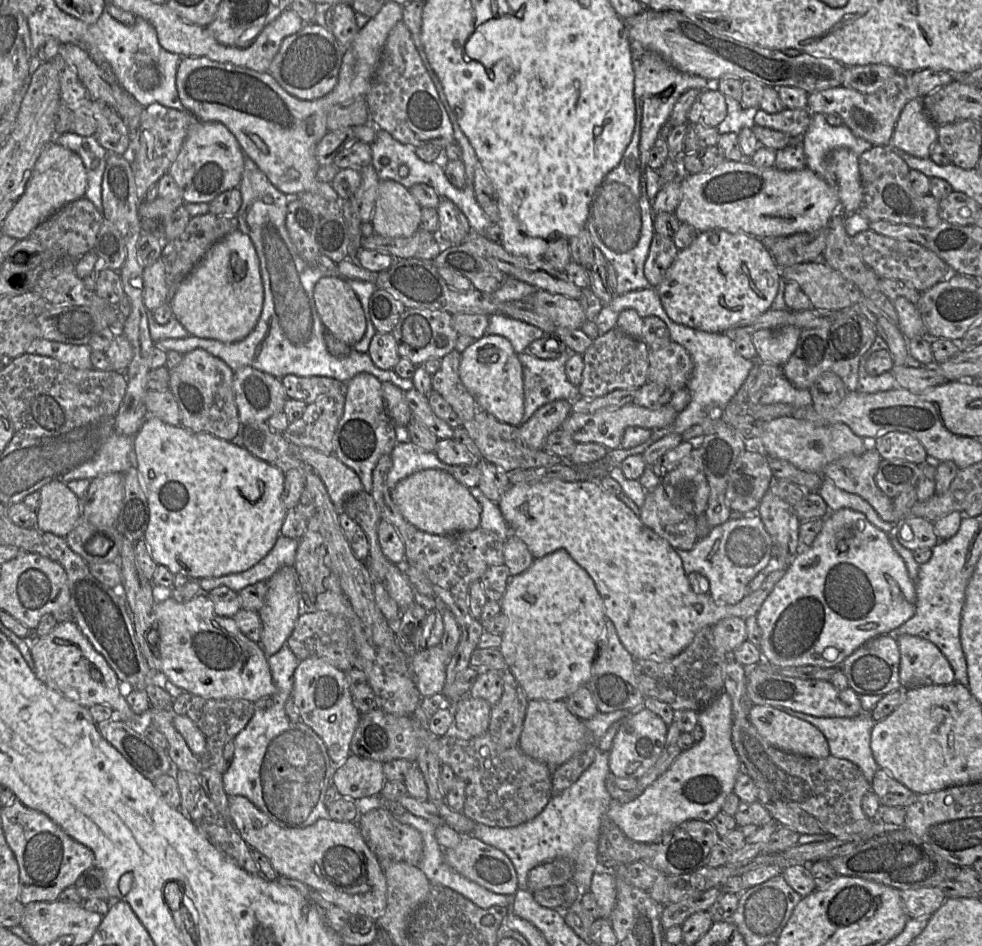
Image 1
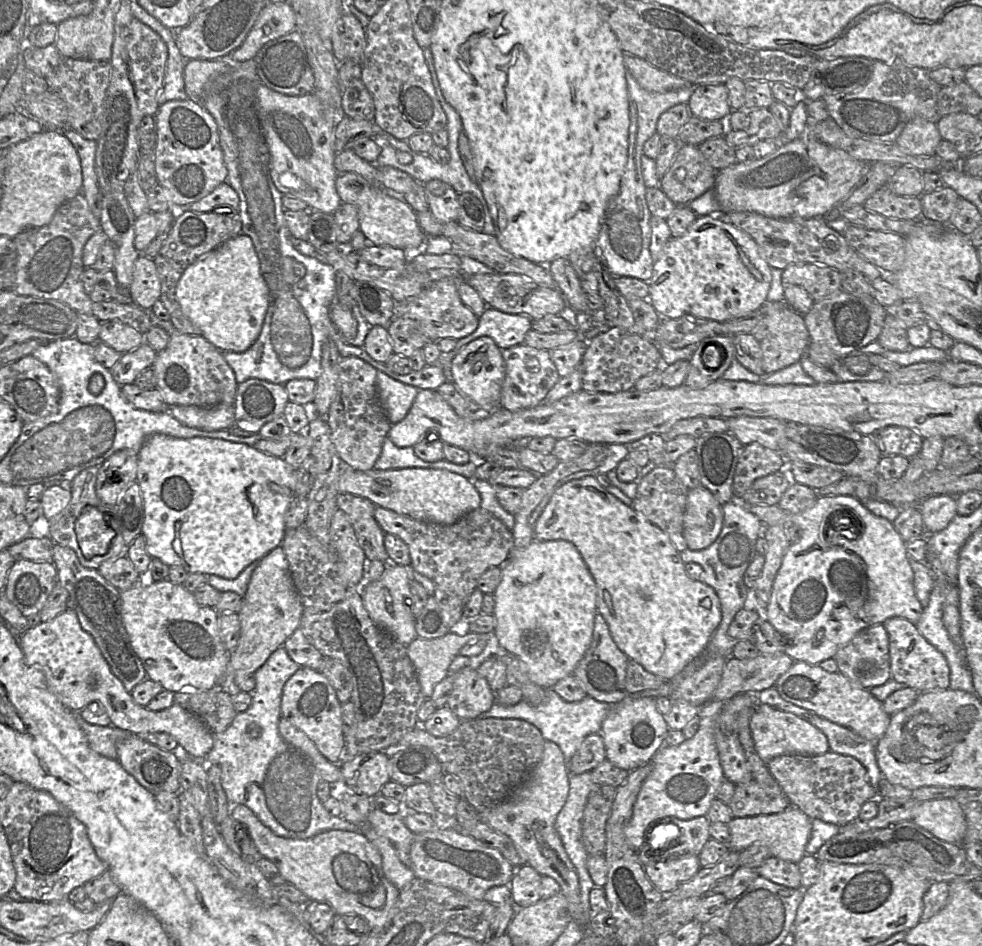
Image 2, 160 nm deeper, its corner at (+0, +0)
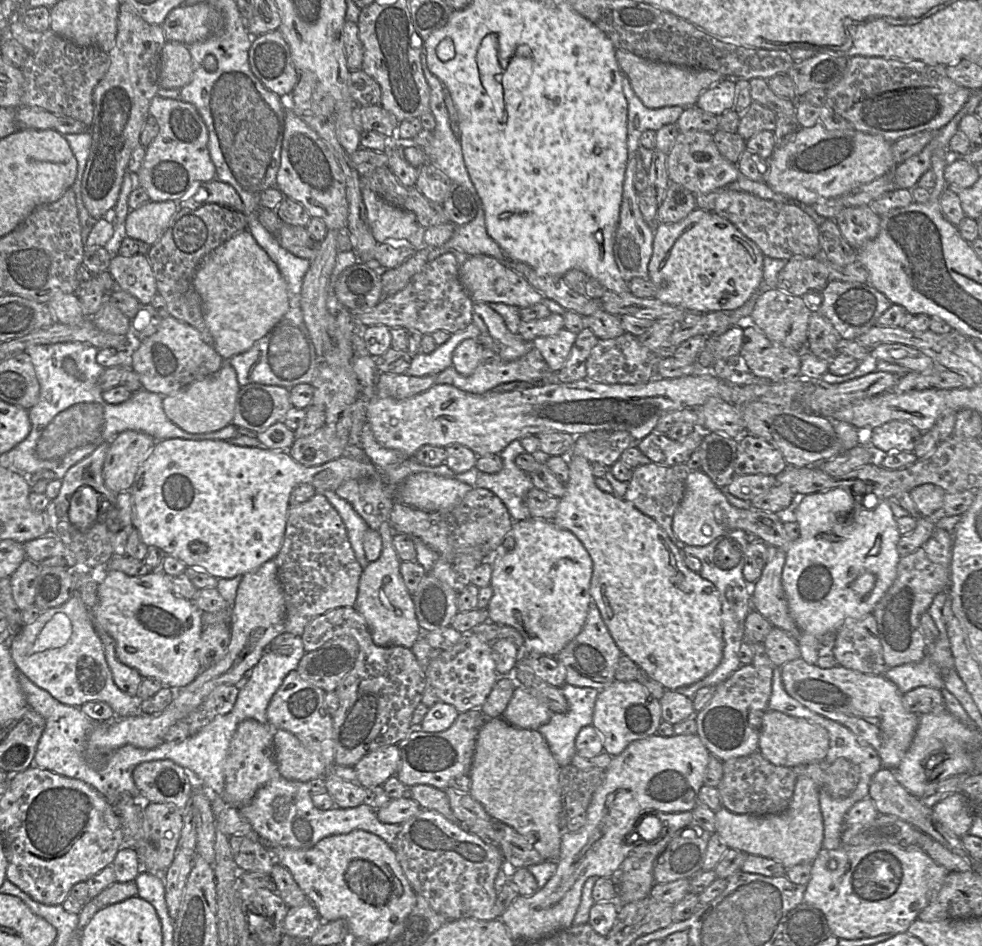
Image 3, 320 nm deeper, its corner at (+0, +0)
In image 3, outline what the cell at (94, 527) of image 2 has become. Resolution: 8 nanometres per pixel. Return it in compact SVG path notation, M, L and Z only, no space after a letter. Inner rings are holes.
M89 486L80 487L73 495L69 508L71 523L82 532L89 530L97 521L101 497Z

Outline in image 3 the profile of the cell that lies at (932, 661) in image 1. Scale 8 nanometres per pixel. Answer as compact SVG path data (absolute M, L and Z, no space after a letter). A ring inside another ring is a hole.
M934 527L931 536L922 546L900 557L895 581L872 612L887 668L920 662L926 657L927 645L920 629L920 618L928 611L937 594L949 594L953 542L953 533Z

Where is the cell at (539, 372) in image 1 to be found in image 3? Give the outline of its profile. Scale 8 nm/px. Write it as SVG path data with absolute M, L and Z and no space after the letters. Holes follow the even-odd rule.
M533 347L522 357L514 361L504 361L494 351L484 348L482 359L470 376L463 376L451 365L442 372L438 373L437 384L449 384L463 391L482 394L501 384L515 381L537 382L549 372L549 368L541 354Z

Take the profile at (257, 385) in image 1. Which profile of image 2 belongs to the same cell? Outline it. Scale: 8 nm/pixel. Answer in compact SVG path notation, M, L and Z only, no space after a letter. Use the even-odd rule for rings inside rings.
M249 378L237 387L235 424L242 430L258 433L265 423L283 416L288 402L284 385Z

